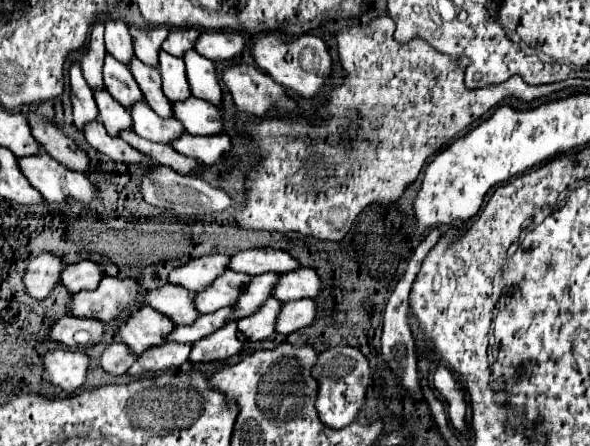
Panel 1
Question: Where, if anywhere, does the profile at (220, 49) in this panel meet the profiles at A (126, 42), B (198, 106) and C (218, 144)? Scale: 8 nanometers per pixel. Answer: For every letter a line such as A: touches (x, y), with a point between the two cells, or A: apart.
A: apart
B: apart
C: apart

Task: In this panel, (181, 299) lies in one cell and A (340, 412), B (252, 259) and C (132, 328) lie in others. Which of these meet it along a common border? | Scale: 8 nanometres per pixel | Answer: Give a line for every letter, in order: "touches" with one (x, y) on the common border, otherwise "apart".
A: apart
B: apart
C: touches (161, 313)

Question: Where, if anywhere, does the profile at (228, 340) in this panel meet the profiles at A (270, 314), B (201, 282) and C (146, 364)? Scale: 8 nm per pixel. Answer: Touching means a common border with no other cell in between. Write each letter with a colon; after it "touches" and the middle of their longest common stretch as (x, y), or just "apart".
A: touches (239, 333)
B: apart
C: touches (189, 352)

